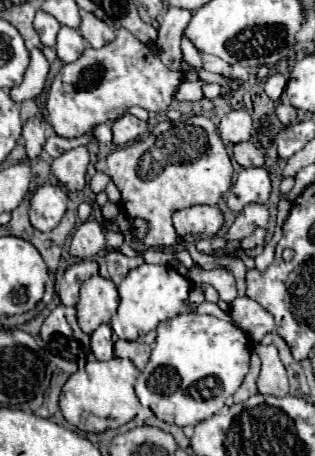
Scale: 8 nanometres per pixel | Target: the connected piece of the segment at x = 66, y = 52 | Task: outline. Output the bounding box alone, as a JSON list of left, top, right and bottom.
[56,27,84,63]

